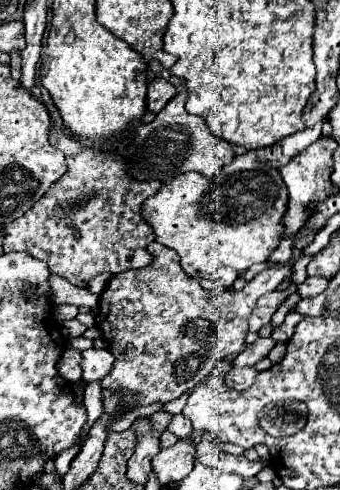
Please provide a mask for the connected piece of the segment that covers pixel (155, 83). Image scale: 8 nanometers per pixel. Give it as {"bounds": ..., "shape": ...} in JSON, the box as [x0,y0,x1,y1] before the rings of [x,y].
{"bounds":[147,77,177,113],"shape":[[[157,77],[147,85],[147,109],[151,113],[159,113],[163,105],[169,103],[175,95],[177,95],[177,89],[169,81]]]}

